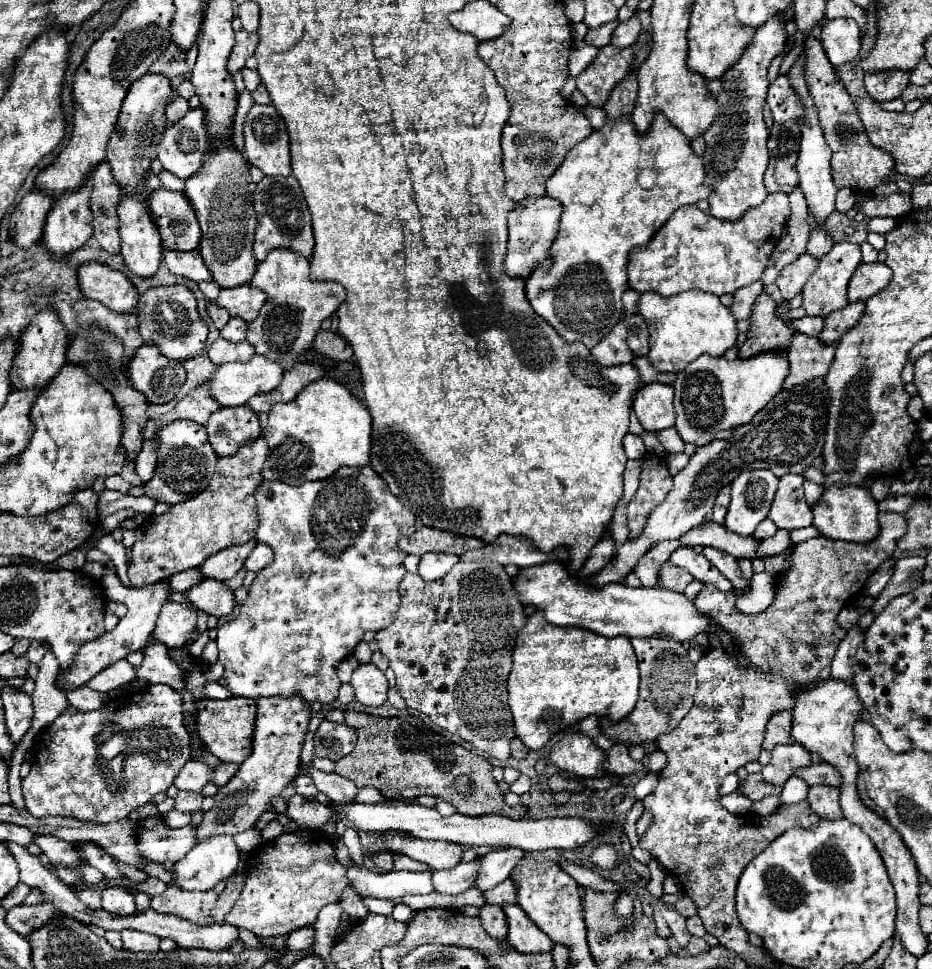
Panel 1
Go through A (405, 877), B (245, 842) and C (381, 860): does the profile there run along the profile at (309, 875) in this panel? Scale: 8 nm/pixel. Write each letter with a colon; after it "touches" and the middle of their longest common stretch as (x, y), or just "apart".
A: touches (345, 876)
B: touches (256, 849)
C: apart

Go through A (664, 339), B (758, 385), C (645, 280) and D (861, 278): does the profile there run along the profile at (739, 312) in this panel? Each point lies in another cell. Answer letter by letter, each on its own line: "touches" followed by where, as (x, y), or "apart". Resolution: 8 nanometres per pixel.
A: touches (732, 315)
B: apart
C: touches (745, 286)
D: apart

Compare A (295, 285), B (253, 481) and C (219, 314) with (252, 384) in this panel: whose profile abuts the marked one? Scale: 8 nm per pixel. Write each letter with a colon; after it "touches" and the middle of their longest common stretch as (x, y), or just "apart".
A: touches (271, 361)
B: apart
C: apart

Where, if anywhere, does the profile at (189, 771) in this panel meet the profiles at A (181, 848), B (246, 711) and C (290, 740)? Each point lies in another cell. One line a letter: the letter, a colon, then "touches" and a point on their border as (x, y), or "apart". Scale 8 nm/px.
A: apart
B: touches (229, 762)
C: touches (231, 778)

